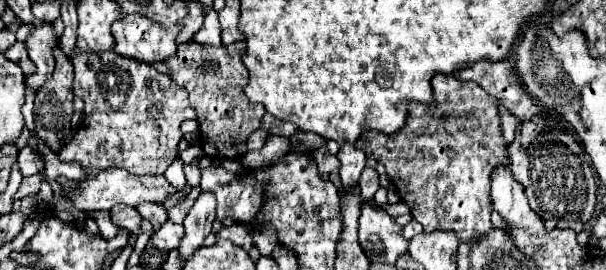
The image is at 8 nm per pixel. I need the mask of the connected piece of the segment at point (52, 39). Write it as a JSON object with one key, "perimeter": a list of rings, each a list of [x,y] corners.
{"perimeter":[[[43,23],[39,27],[35,27],[27,39],[25,39],[25,47],[27,47],[27,53],[31,57],[31,61],[35,63],[37,71],[29,77],[25,77],[25,83],[27,87],[31,89],[39,89],[47,79],[51,79],[51,71],[55,67],[55,59],[51,59],[51,51],[53,47],[57,45],[57,35],[53,31],[53,25],[51,23]]]}

